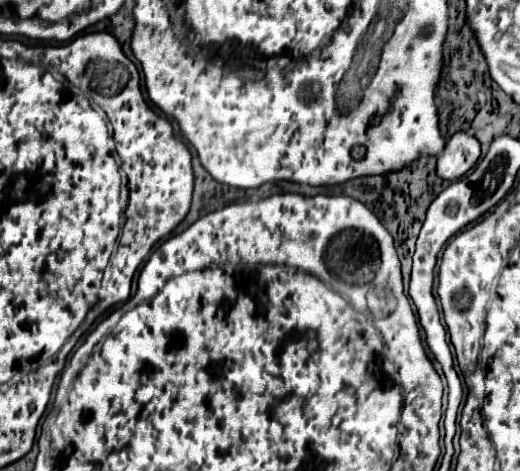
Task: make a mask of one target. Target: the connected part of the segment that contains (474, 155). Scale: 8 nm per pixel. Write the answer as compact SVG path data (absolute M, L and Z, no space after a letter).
M458 131L448 139L442 155L438 157L436 175L446 181L460 179L466 171L470 171L476 165L478 157L480 157L478 139L466 131Z

